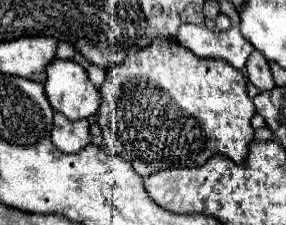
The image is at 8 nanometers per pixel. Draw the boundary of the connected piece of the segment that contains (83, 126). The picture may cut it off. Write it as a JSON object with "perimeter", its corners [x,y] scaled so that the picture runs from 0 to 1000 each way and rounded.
{"perimeter":[[[189,507],[182,631],[217,676],[280,676],[287,658],[301,658],[308,640],[322,640],[308,533],[238,542],[238,524],[224,524],[217,507]]]}

